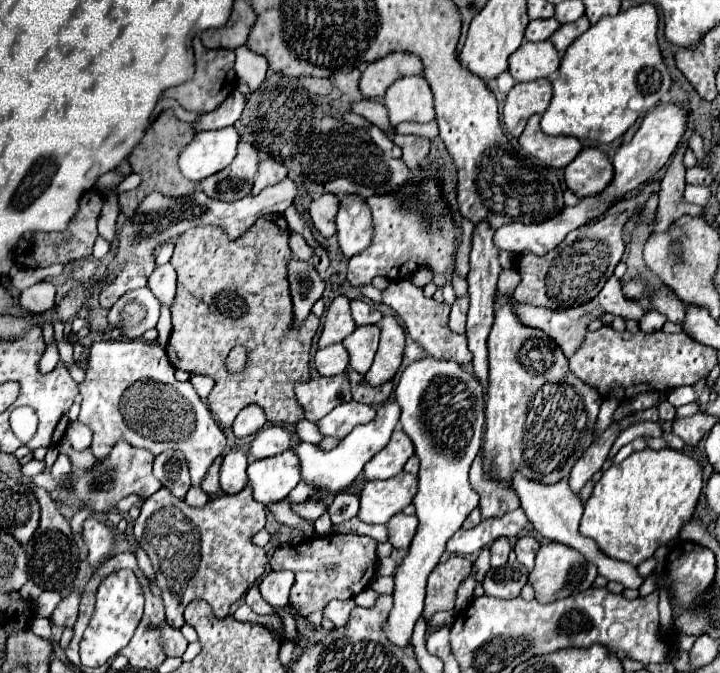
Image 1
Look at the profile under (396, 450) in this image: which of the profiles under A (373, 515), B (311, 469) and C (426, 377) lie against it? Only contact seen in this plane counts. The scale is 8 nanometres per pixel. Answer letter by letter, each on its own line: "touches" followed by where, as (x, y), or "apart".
A: touches (386, 478)
B: touches (380, 450)
C: touches (408, 437)

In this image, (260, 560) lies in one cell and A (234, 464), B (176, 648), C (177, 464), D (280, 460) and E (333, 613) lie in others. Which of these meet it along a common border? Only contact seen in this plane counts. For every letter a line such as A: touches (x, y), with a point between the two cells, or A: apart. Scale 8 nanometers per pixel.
A: touches (233, 493)
B: touches (172, 627)
C: touches (172, 492)
D: touches (253, 496)
E: apart

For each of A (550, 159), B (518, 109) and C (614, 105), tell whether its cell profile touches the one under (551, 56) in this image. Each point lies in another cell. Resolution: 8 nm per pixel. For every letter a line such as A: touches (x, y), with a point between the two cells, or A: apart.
A: apart
B: touches (532, 80)
C: touches (559, 63)

